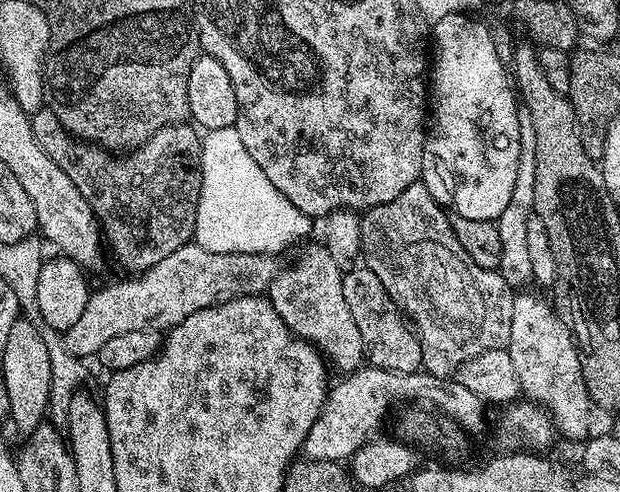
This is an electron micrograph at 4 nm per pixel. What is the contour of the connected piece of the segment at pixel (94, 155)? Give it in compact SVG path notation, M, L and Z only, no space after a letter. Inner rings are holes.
M48 108L37 110L31 115L31 121L39 148L43 148L43 152L47 152L47 156L51 156L51 160L55 160L55 164L59 164L67 176L71 176L71 184L75 184L75 188L79 188L81 195L89 201L93 215L101 224L104 241L113 245L118 264L129 270L125 272L150 270L155 264L167 260L175 248L183 248L194 241L201 191L201 138L192 125L164 126L150 134L149 139L136 150L128 151L124 156L114 156L110 151L94 148L74 138Z

